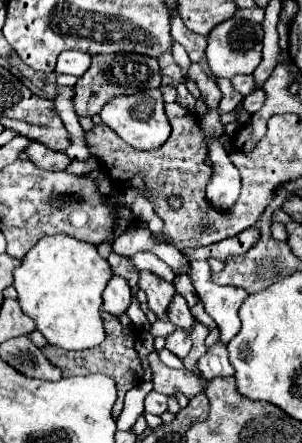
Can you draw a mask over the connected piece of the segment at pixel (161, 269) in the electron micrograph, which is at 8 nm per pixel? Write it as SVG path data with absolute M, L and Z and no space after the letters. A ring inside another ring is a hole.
M148 251L132 255L132 257L130 257L130 263L132 263L132 267L136 267L138 271L150 271L150 273L154 273L154 275L162 277L164 281L170 281L170 283L172 283L174 277L176 277L176 273L172 271L170 265L166 265L162 259L158 259L154 253L148 253Z

